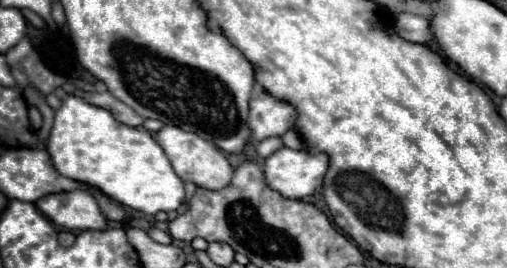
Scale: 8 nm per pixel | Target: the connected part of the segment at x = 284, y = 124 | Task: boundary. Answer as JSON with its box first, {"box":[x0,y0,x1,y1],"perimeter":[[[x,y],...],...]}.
{"box":[247,91,295,141],"perimeter":[[[261,91],[251,103],[249,103],[249,117],[247,127],[251,131],[253,141],[263,141],[267,137],[283,135],[293,127],[295,121],[295,109],[271,97],[267,91]]]}

